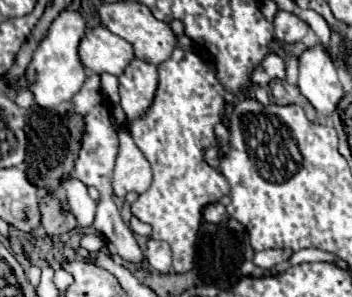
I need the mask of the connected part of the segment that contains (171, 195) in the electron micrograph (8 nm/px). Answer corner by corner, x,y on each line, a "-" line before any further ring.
174,48
172,56
162,64
158,64
158,78
160,84
154,96
154,106
150,106
150,114
146,114
146,118
138,118
138,122
132,122
128,128
136,146
150,162
154,176
152,186
144,194
140,194
140,198
132,204
132,214
154,228
152,238
170,244
174,254
174,270
188,272
194,262
196,232
200,228
202,208
206,204
218,202
222,196
228,194
226,178
222,178
222,174
218,174
212,166
208,166
206,160
202,158
202,150
206,150
206,146
214,144
216,140
214,124
220,122
224,112
224,88
218,82
216,74
206,66
206,62
198,54
186,52
182,48

